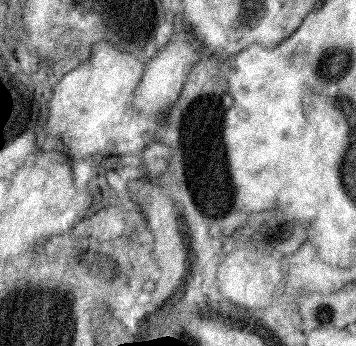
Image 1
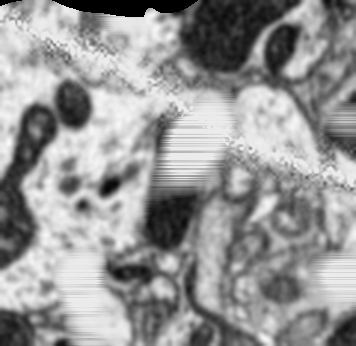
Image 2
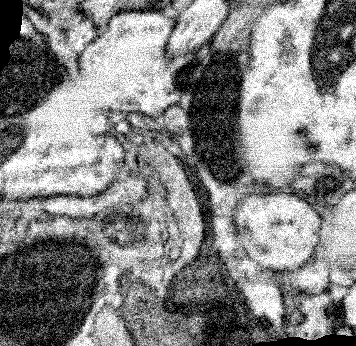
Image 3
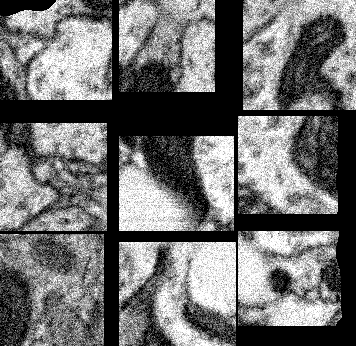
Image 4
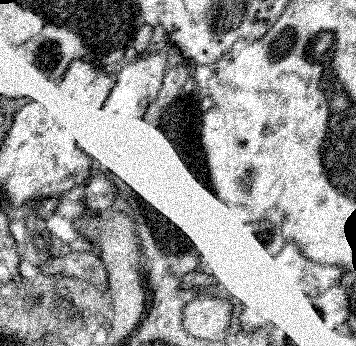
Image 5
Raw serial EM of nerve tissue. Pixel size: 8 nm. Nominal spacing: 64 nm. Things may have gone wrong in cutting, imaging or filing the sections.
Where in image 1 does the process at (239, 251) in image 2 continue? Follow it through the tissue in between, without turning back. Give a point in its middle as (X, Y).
(107, 224)

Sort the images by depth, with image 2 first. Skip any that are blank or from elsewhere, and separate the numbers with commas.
2, 5, 1, 4, 3

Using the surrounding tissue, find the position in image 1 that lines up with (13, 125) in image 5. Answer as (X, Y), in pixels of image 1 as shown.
(51, 97)

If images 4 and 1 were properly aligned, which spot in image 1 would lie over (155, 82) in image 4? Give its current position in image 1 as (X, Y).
(208, 108)

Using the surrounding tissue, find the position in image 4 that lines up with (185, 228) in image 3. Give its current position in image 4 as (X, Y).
(134, 262)

